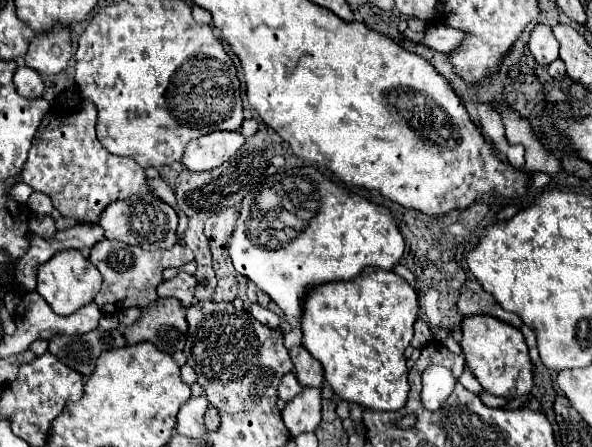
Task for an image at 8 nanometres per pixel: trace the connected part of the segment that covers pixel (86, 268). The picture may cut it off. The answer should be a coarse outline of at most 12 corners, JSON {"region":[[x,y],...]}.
{"region":[[80,251],[38,267],[36,291],[56,315],[92,303],[102,275]]}

